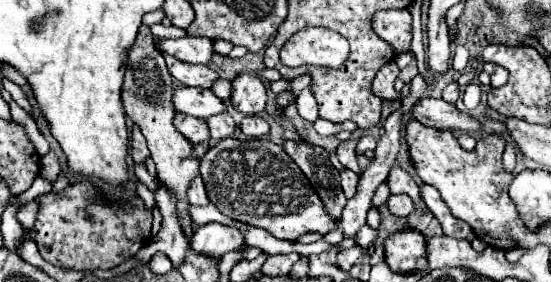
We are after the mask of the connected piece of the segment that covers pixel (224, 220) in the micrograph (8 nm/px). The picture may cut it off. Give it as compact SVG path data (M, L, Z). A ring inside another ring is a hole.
M213 203L204 207L190 205L188 210L190 211L190 216L194 221L194 233L198 227L211 222L222 223L223 225L230 225L242 229L242 223L220 213Z

